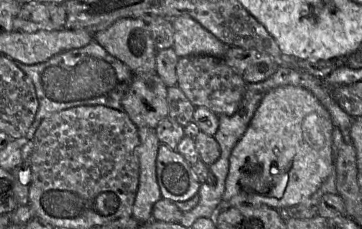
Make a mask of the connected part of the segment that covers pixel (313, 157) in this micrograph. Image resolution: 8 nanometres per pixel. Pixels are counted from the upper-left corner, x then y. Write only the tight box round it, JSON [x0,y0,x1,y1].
[223,85,335,212]

